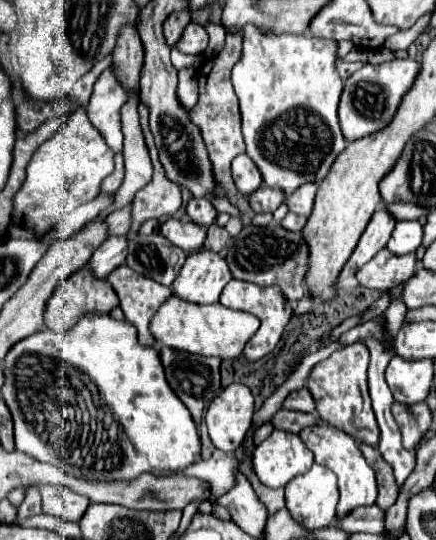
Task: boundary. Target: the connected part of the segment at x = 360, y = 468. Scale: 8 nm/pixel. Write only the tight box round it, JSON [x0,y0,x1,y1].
[299,424,377,516]

